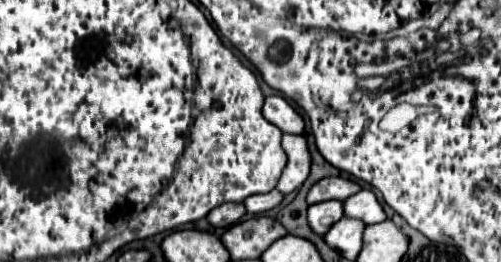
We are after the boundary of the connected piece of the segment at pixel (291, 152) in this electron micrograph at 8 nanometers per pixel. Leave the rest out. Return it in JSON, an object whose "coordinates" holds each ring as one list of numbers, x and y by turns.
{"coordinates":[[286,133,282,137,282,147,288,155,288,165,282,171,282,177,276,185,276,189,286,195,286,193,296,191,306,181,306,177,310,175,312,157,310,157,308,143,306,143,304,135,288,135]]}

